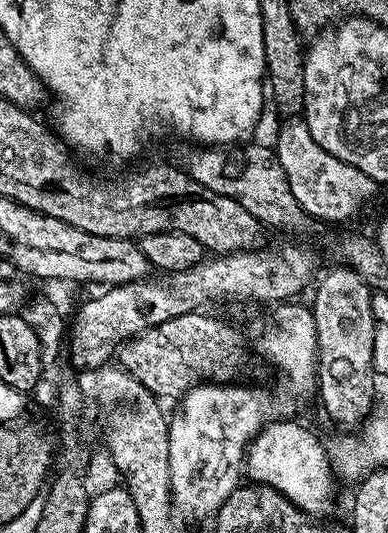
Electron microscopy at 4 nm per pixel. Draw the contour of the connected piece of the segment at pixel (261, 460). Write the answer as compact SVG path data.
M283 420L281 422L272 422L265 426L254 441L250 443L244 463L244 474L251 483L271 486L280 491L292 504L300 507L305 514L311 516L322 516L334 506L334 482L336 475L330 464L330 455L327 447L322 446L322 442L310 430L305 430L302 426L297 426L297 421Z

